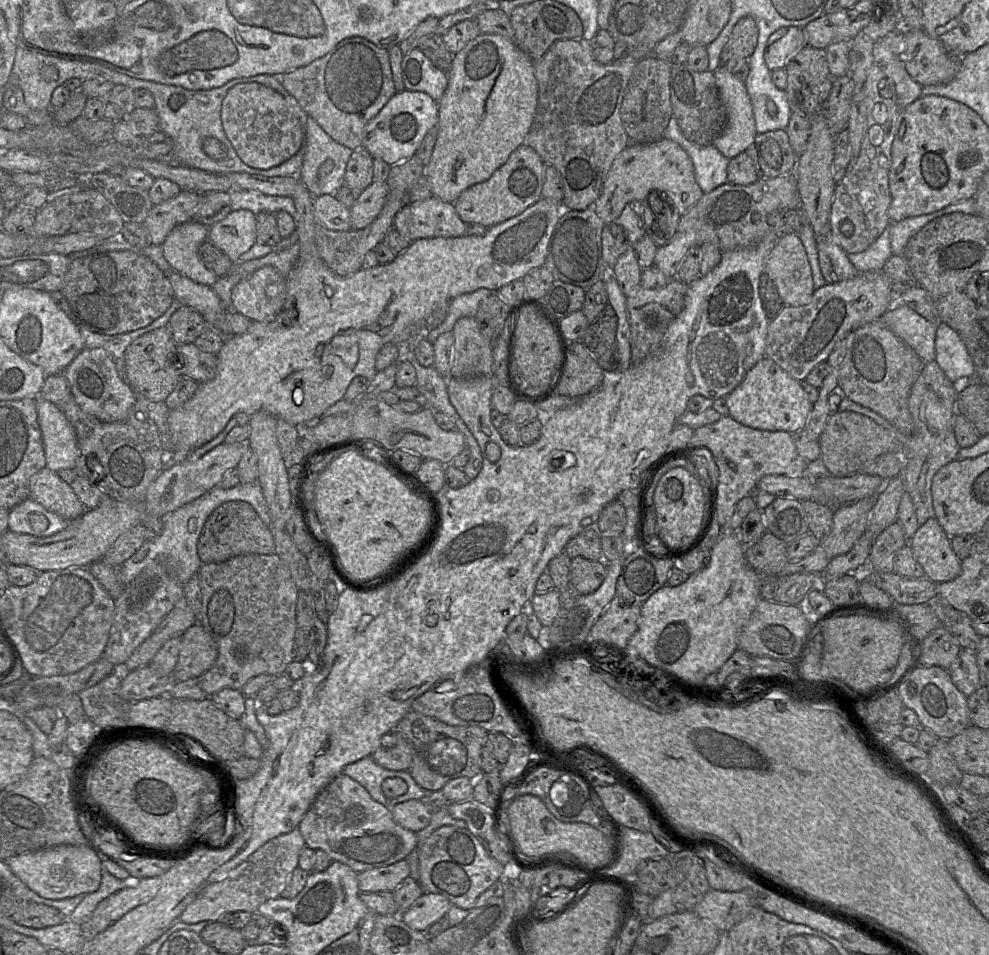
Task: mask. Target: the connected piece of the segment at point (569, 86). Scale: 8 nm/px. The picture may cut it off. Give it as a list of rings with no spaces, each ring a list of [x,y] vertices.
[[[584,38],[556,41],[547,52],[534,60],[538,83],[536,114],[524,144],[533,148],[545,164],[559,172],[563,187],[563,210],[583,211],[593,207],[616,157],[630,145],[621,121],[621,105],[633,71],[638,63],[626,55],[610,64],[601,64],[593,57],[594,44]]]

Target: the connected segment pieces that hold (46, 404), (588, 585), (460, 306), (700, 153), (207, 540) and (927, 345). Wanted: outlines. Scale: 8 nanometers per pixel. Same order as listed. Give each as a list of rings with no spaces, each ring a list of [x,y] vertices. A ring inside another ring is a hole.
[[[36,397],[36,410],[44,446],[46,467],[57,472],[74,469],[78,457],[75,431],[64,413],[52,402]]]
[[[582,556],[571,559],[569,585],[580,594],[597,590],[607,575],[605,561],[593,561]]]
[[[478,289],[475,292],[466,293],[453,299],[448,306],[445,320],[427,334],[428,342],[434,343],[441,334],[452,332],[458,319],[462,317],[475,318],[481,301],[492,293],[497,293],[497,291]]]
[[[674,116],[669,120],[664,137],[678,143],[690,156],[695,179],[704,194],[728,182],[727,166],[731,159],[713,145],[699,146],[687,140]]]
[[[242,500],[223,503],[208,517],[197,545],[203,564],[221,563],[232,557],[245,554],[275,554],[272,532],[262,521],[254,507]]]
[[[897,303],[880,319],[911,347],[924,363],[936,358],[935,338],[938,322],[930,322],[913,309]]]

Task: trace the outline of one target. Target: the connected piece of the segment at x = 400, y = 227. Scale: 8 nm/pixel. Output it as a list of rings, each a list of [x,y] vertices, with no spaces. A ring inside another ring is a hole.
[[[431,197],[404,206],[394,217],[394,228],[413,242],[425,238],[465,236],[467,224],[457,214],[454,203]]]

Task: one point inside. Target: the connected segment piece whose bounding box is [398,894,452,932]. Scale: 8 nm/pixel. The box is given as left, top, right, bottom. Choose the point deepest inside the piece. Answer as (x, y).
(426, 910)

